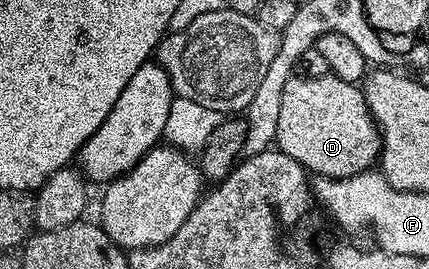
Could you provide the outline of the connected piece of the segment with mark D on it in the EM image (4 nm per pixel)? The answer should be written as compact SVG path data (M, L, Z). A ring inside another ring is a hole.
M332 74L312 79L292 77L285 81L285 89L281 93L281 114L277 116L275 143L278 150L293 157L293 161L297 161L312 176L323 175L319 177L324 180L348 179L363 171L370 171L381 155L379 127L371 116L362 90L356 84L341 81L341 77Z

